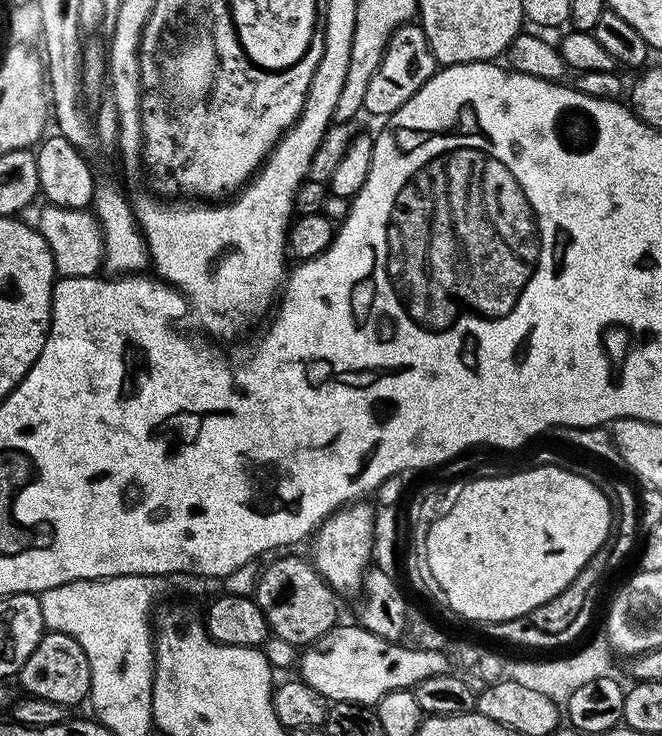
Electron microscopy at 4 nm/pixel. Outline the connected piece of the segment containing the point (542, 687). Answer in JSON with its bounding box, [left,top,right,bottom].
[468,632,611,701]

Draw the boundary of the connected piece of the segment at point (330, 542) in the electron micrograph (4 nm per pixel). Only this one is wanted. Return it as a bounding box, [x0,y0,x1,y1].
[311,502,375,594]

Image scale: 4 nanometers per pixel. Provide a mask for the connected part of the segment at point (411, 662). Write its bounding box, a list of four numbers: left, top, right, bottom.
[298,624,449,706]

